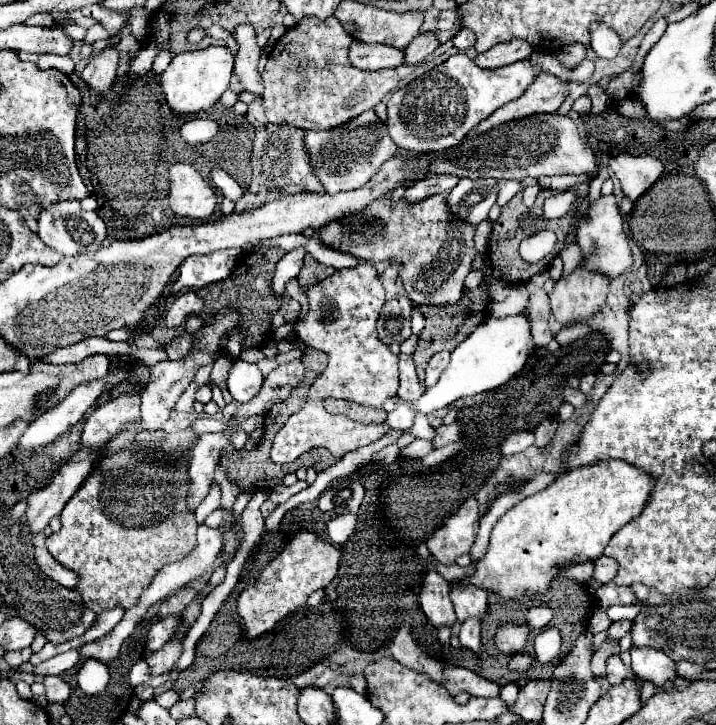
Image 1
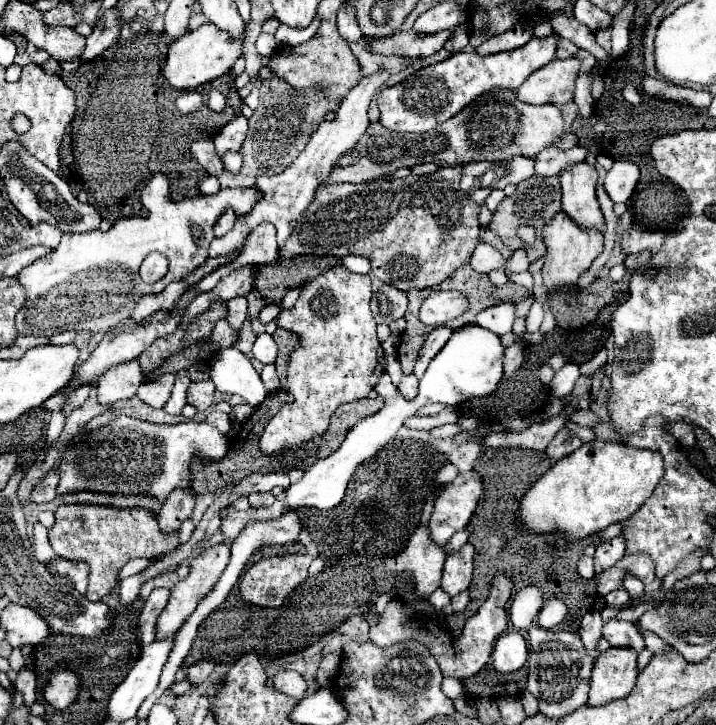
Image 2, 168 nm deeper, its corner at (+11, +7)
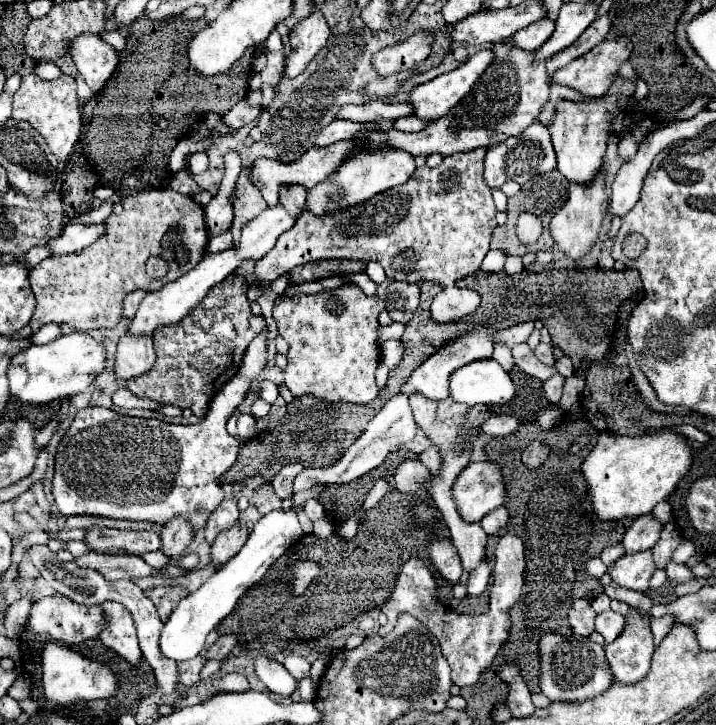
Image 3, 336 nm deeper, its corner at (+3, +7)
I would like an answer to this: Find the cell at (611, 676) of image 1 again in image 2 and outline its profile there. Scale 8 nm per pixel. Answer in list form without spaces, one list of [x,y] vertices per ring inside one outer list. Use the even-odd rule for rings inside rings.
[[[590,611],[588,615],[584,615],[582,619],[582,625],[580,625],[580,637],[582,637],[582,643],[584,643],[584,649],[586,649],[586,655],[596,663],[600,651],[596,649],[598,641],[602,639],[602,619],[600,619],[600,611]]]

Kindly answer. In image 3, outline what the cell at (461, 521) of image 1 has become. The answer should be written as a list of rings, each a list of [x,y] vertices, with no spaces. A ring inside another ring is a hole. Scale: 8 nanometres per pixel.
[[[492,461],[470,463],[456,479],[454,497],[466,521],[480,521],[486,513],[498,509],[506,497],[500,465]]]

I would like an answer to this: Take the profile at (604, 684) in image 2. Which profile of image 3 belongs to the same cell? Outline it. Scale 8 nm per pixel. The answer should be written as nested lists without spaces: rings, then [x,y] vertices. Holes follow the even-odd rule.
[[[632,607],[624,615],[626,623],[622,633],[606,645],[606,657],[614,673],[614,681],[636,683],[646,677],[650,669],[650,657],[654,653],[650,615]]]

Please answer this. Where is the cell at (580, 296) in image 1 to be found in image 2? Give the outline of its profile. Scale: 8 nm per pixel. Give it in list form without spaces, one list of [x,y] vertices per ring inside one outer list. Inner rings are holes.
[[[558,213],[542,231],[544,243],[546,243],[546,255],[544,255],[544,285],[548,291],[560,291],[562,287],[576,287],[578,279],[590,269],[594,259],[602,253],[604,249],[604,239],[600,233],[584,231],[580,229],[566,213]]]

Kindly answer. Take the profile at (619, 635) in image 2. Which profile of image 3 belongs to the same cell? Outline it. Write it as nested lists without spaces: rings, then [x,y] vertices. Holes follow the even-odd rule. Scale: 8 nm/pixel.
[[[612,609],[596,615],[596,631],[606,639],[606,643],[612,643],[618,635],[620,629],[624,629],[624,617]]]

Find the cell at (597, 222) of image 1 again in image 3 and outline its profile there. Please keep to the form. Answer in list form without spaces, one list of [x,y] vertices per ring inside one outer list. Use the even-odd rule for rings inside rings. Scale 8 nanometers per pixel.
[[[618,77],[610,85],[608,93],[600,99],[590,99],[580,103],[560,99],[556,103],[556,115],[548,129],[558,155],[558,171],[564,177],[568,177],[568,181],[588,183],[592,181],[592,177],[596,177],[602,165],[602,157],[606,153],[606,141],[610,137],[610,119],[626,109],[634,91],[636,91],[636,79]]]

